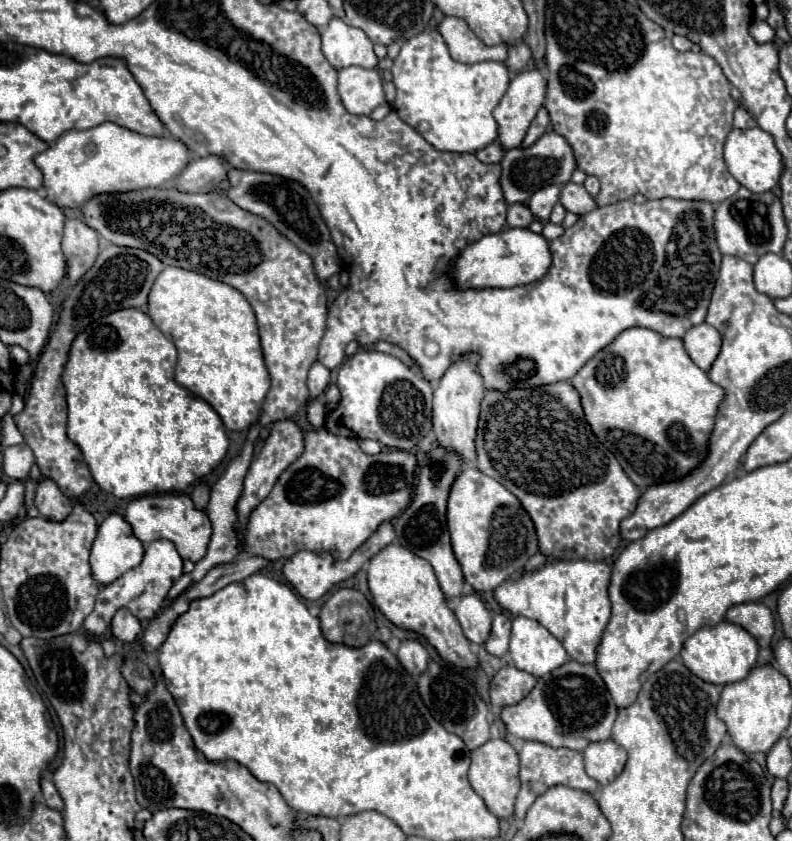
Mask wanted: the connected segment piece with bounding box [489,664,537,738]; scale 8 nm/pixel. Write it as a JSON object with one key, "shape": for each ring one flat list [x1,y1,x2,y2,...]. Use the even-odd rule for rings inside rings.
{"shape":[[513,664,501,668,493,676,489,694,491,694,493,712,495,712,495,722,499,724,503,738,505,738,505,726,499,720,499,710,503,706,507,706,507,704,517,704,519,700,523,700,531,692,531,688,535,686,535,682,537,680,529,672,523,672,517,666,513,666]]}

